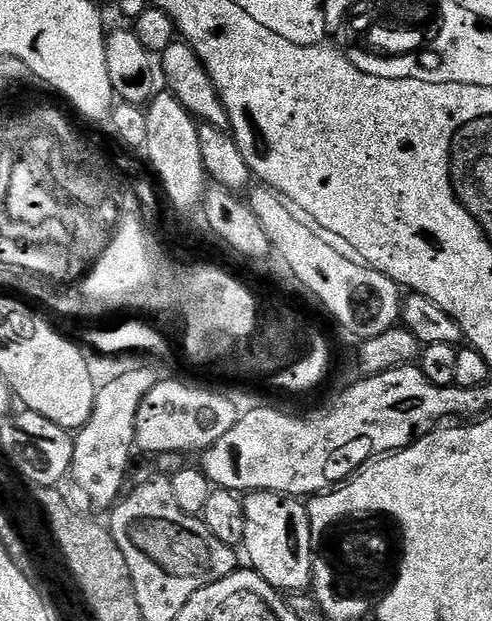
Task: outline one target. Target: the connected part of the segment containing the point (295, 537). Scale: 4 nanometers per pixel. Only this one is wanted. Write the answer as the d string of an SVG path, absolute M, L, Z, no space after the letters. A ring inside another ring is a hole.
M254 490L243 495L246 512L246 536L243 553L248 553L247 565L281 592L304 592L312 585L312 541L314 535L310 528L307 505L299 497L287 494L275 494L265 490Z

